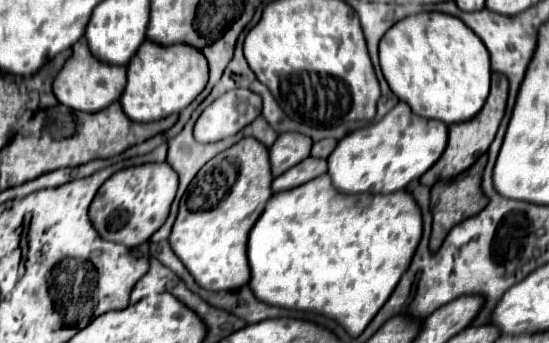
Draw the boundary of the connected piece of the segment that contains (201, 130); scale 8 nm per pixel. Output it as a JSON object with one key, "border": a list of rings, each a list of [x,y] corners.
{"border":[[[235,89],[213,101],[195,123],[199,143],[215,143],[239,133],[261,115],[261,97],[251,89]]]}

